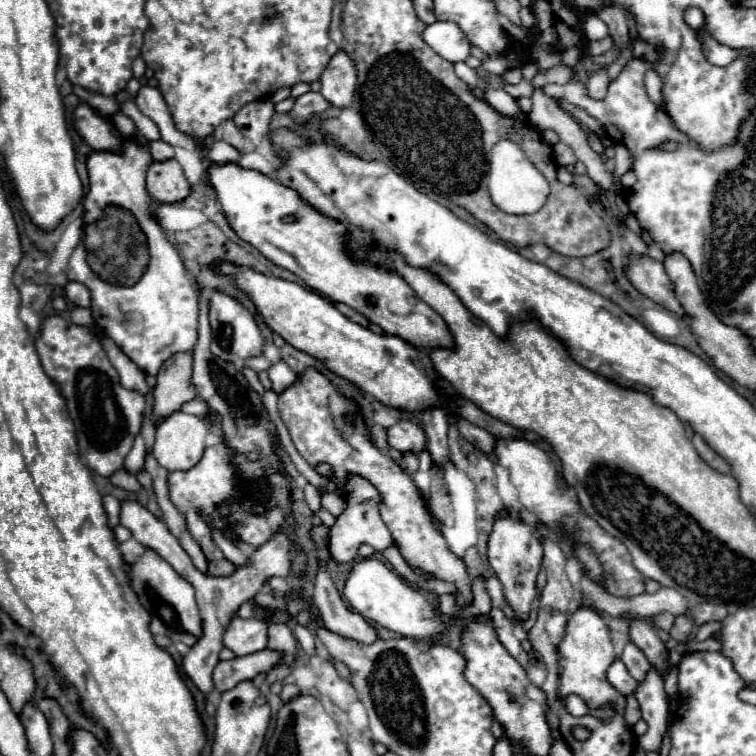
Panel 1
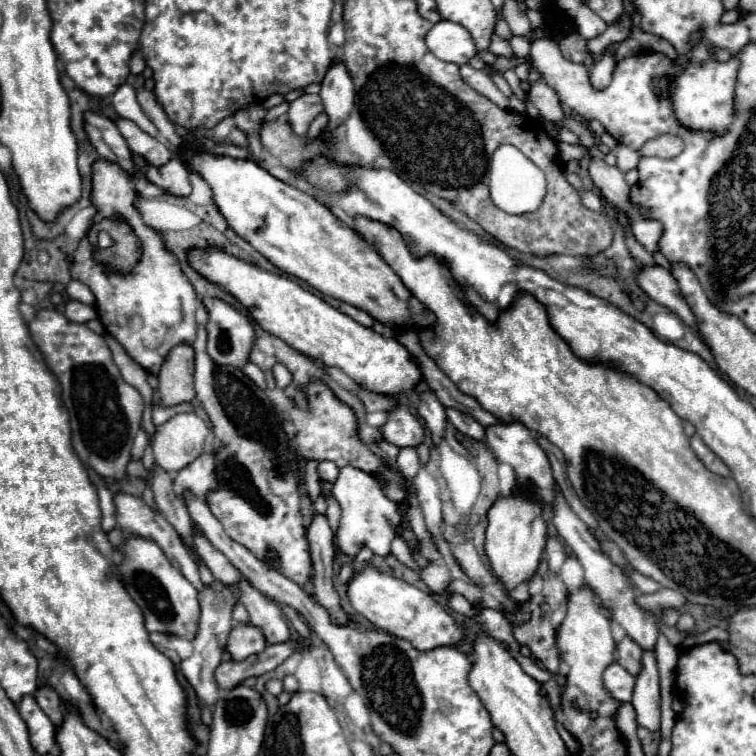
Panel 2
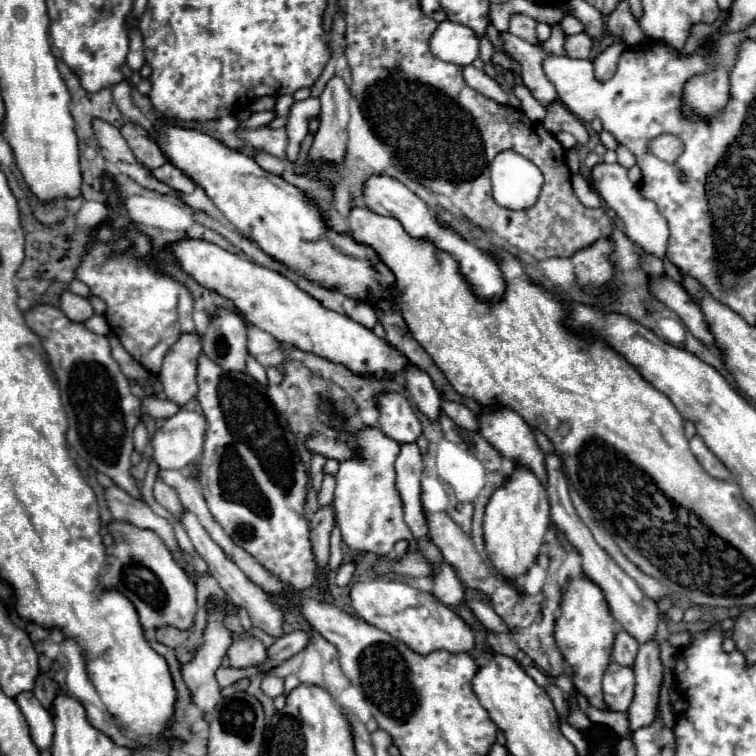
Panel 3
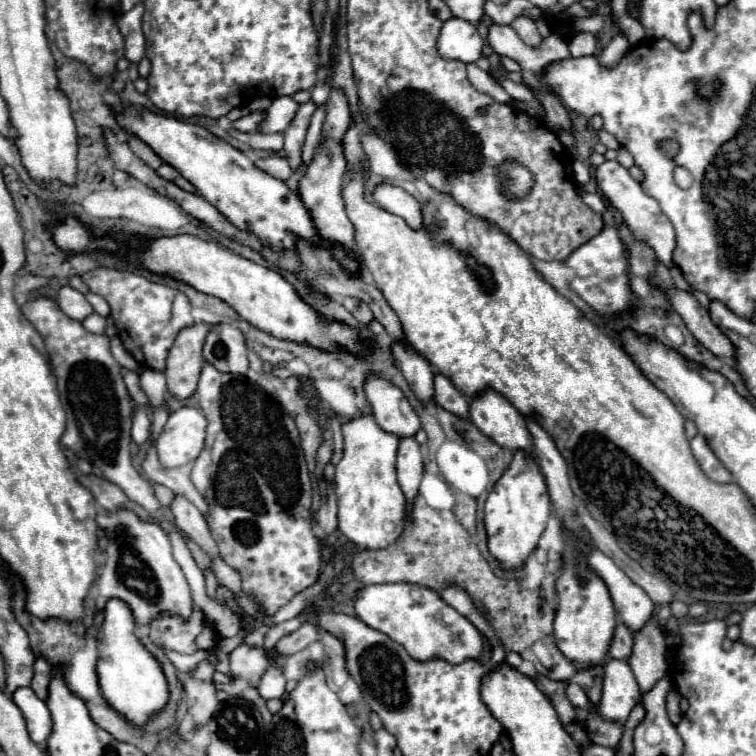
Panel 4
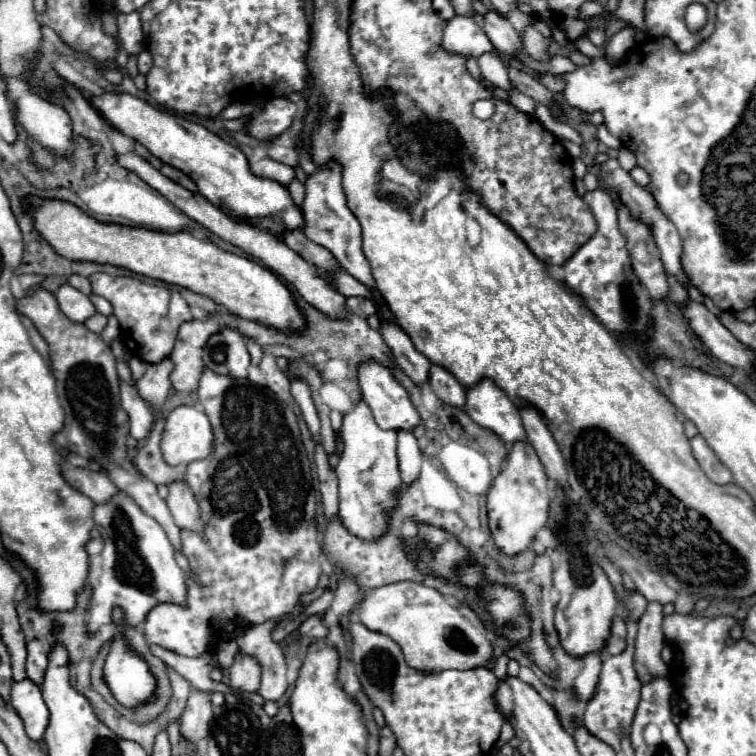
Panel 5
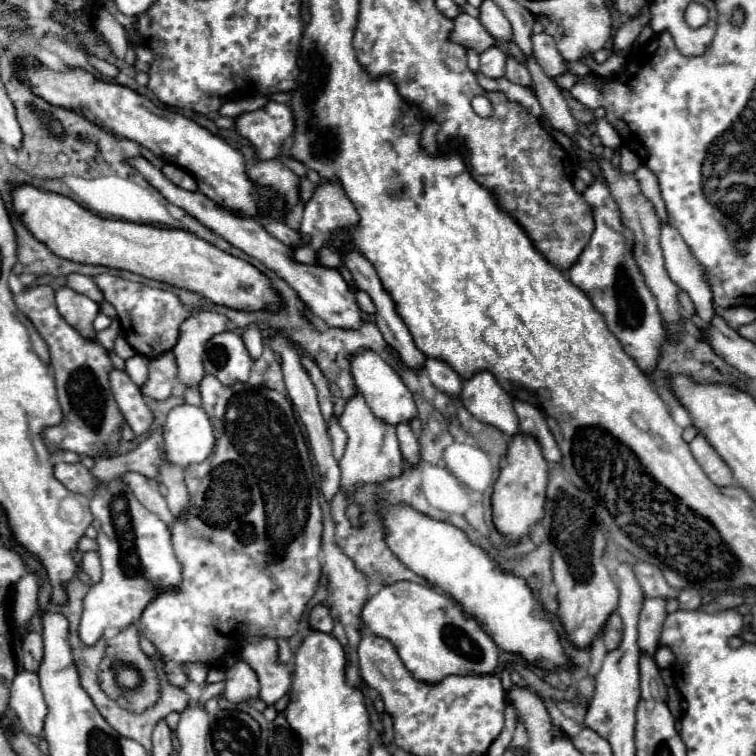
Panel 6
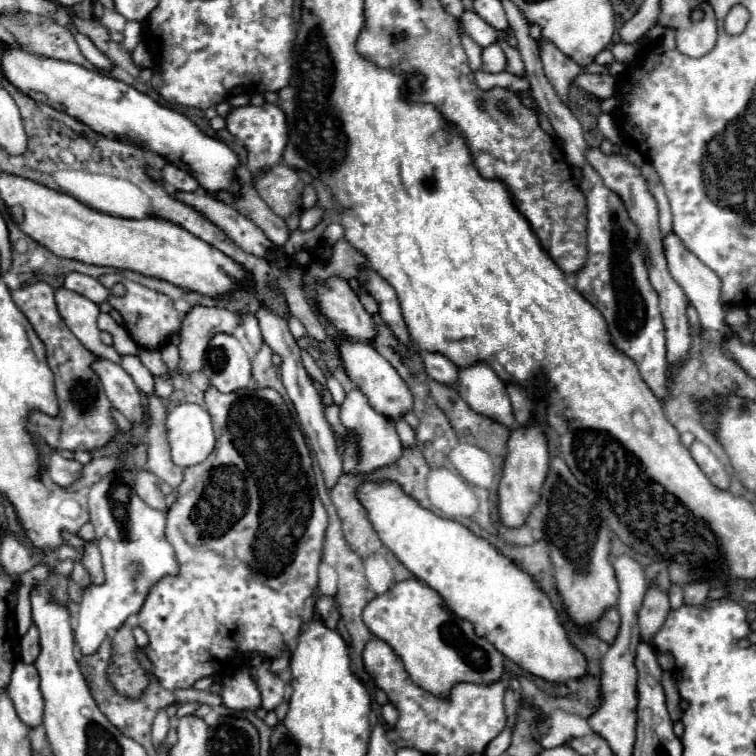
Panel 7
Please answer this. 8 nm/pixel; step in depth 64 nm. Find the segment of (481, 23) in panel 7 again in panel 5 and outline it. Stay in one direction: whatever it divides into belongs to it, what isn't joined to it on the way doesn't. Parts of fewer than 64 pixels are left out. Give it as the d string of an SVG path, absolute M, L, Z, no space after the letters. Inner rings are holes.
M454 16L444 28L442 46L448 52L478 58L484 52L492 52L494 46L484 30L474 22L472 16Z

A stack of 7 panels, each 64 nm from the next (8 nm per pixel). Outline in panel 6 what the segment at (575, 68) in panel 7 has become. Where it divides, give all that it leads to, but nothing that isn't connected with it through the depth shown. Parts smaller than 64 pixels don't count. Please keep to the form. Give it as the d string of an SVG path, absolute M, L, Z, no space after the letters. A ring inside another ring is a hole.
M534 34L532 42L534 42L534 56L536 56L538 64L544 68L544 72L552 80L556 80L556 78L560 78L560 76L564 76L568 72L566 60L560 56L552 36L548 36L548 34Z

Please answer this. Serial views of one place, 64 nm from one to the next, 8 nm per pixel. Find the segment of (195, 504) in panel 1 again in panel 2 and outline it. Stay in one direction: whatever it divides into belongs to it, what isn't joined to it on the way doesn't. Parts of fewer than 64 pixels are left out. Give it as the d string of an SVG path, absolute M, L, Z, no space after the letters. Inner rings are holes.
M202 454L192 464L182 468L174 480L174 490L178 496L182 496L184 490L192 490L200 498L206 498L206 494L216 486L218 480L214 472L214 460L210 454Z

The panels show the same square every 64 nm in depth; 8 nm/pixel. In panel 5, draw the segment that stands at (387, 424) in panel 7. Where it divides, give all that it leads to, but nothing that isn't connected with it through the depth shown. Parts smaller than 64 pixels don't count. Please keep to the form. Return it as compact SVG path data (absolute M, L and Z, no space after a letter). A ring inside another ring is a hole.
M360 400L350 412L344 414L340 428L344 450L340 462L336 466L338 482L340 482L340 518L342 524L358 538L378 538L386 532L386 512L394 506L396 492L400 490L400 468L398 468L398 452L396 452L396 430L382 430L364 400Z

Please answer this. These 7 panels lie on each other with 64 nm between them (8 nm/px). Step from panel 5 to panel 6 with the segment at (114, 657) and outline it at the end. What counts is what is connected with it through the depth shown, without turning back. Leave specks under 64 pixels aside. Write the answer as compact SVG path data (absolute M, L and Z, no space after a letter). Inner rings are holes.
M118 666L116 668L116 680L122 688L136 688L140 684L140 674L134 668Z

